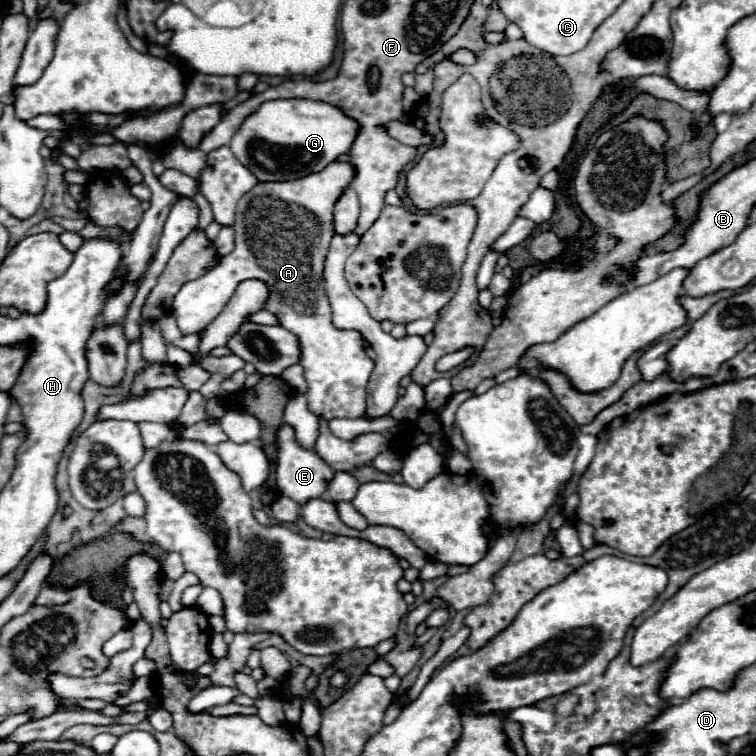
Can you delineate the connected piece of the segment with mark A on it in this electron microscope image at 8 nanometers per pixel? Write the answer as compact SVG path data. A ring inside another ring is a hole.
M334 161L326 169L294 181L258 183L238 201L234 251L202 277L182 285L172 305L180 331L184 335L200 333L224 309L242 281L266 281L270 293L264 309L274 313L278 323L298 337L298 363L308 381L308 405L326 419L366 417L366 385L374 367L374 361L362 349L362 333L342 331L332 325L322 281L324 259L334 235L334 203L352 183L352 177L354 167L350 163Z

